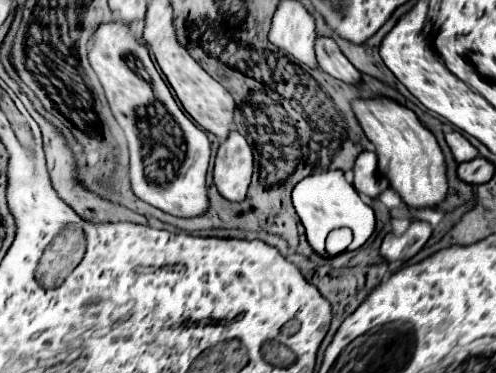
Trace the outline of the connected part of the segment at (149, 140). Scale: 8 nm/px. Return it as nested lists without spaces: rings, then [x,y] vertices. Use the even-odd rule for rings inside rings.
[[[117,22],[101,24],[93,36],[89,64],[105,90],[113,118],[127,138],[129,178],[135,196],[173,216],[199,216],[207,210],[205,174],[211,144],[205,132],[183,114],[155,70],[147,46],[145,50],[143,46],[145,44],[139,44],[127,26]],[[131,62],[139,66],[131,66]]]

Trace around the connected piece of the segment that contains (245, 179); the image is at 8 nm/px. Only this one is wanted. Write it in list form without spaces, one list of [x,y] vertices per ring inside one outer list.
[[[231,130],[229,136],[219,144],[213,166],[213,182],[223,198],[239,202],[245,198],[251,174],[253,174],[251,146],[239,132]]]

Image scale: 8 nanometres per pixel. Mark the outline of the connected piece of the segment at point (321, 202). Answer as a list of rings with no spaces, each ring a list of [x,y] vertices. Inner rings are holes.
[[[327,170],[327,172],[319,172],[319,174],[303,178],[293,188],[291,200],[293,200],[295,212],[297,212],[299,220],[301,220],[301,224],[305,226],[307,242],[311,244],[311,248],[319,256],[327,256],[325,238],[335,228],[343,228],[345,226],[345,228],[349,228],[353,232],[353,242],[349,244],[347,250],[357,250],[359,246],[363,246],[367,242],[367,238],[373,234],[373,230],[375,230],[375,214],[373,214],[371,206],[365,204],[359,198],[359,194],[345,180],[341,170]]]

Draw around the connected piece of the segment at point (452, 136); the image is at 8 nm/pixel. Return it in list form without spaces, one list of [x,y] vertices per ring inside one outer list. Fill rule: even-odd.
[[[455,130],[447,132],[447,134],[445,134],[445,140],[447,140],[447,144],[449,144],[449,148],[451,148],[451,152],[453,152],[453,156],[455,156],[457,162],[473,160],[473,158],[479,154],[477,148],[475,148],[463,134],[459,134],[459,132],[455,132]]]

